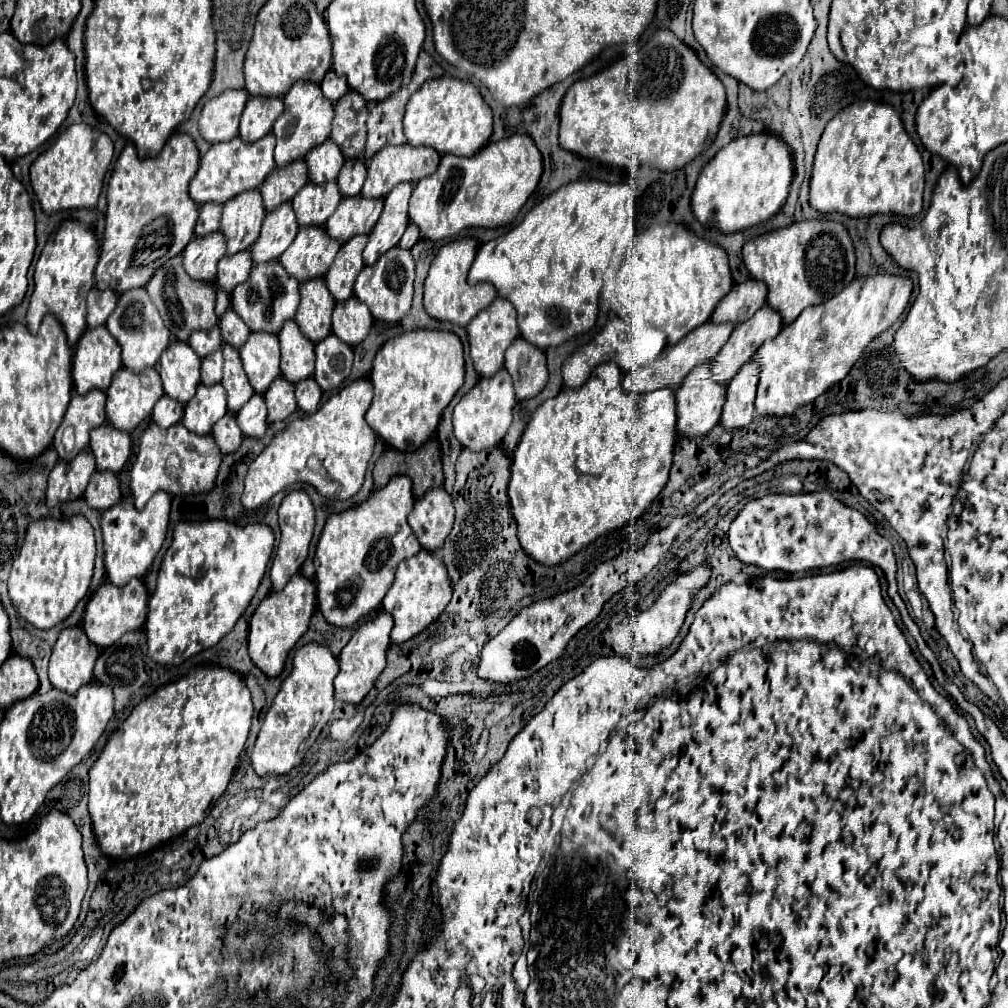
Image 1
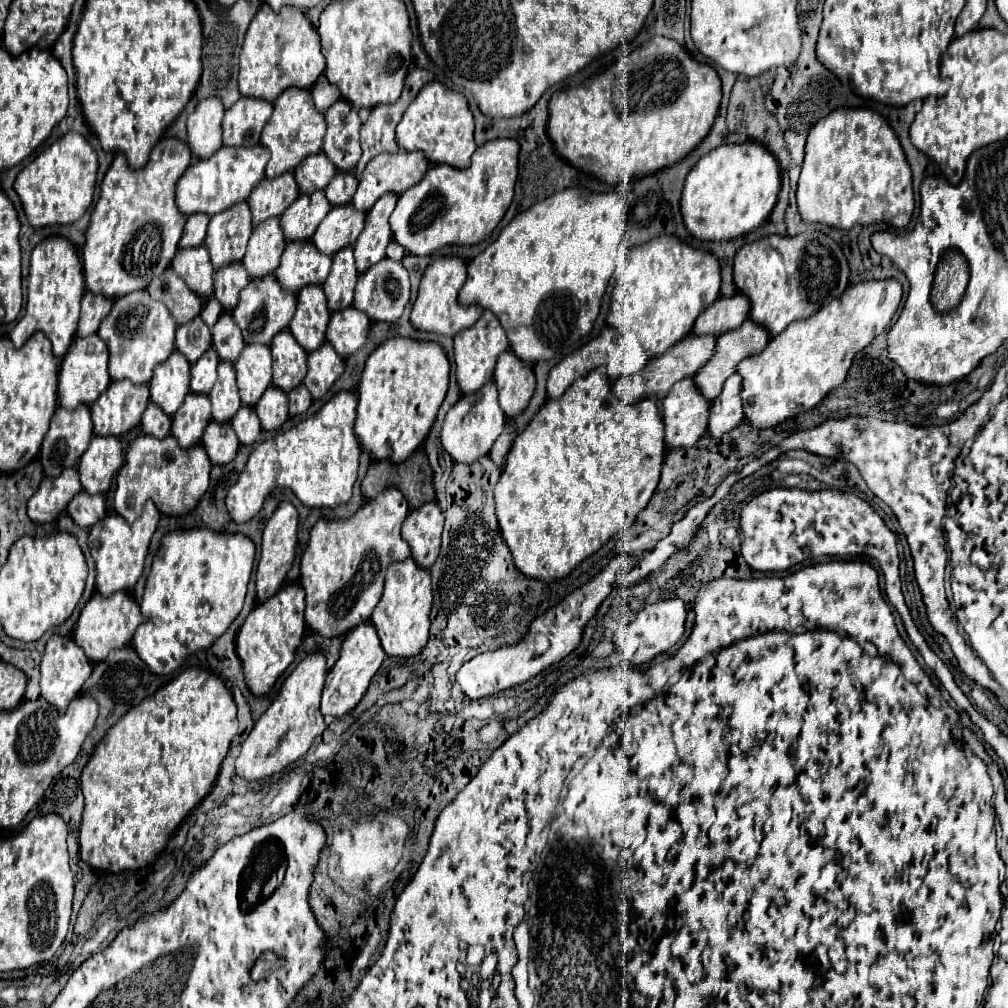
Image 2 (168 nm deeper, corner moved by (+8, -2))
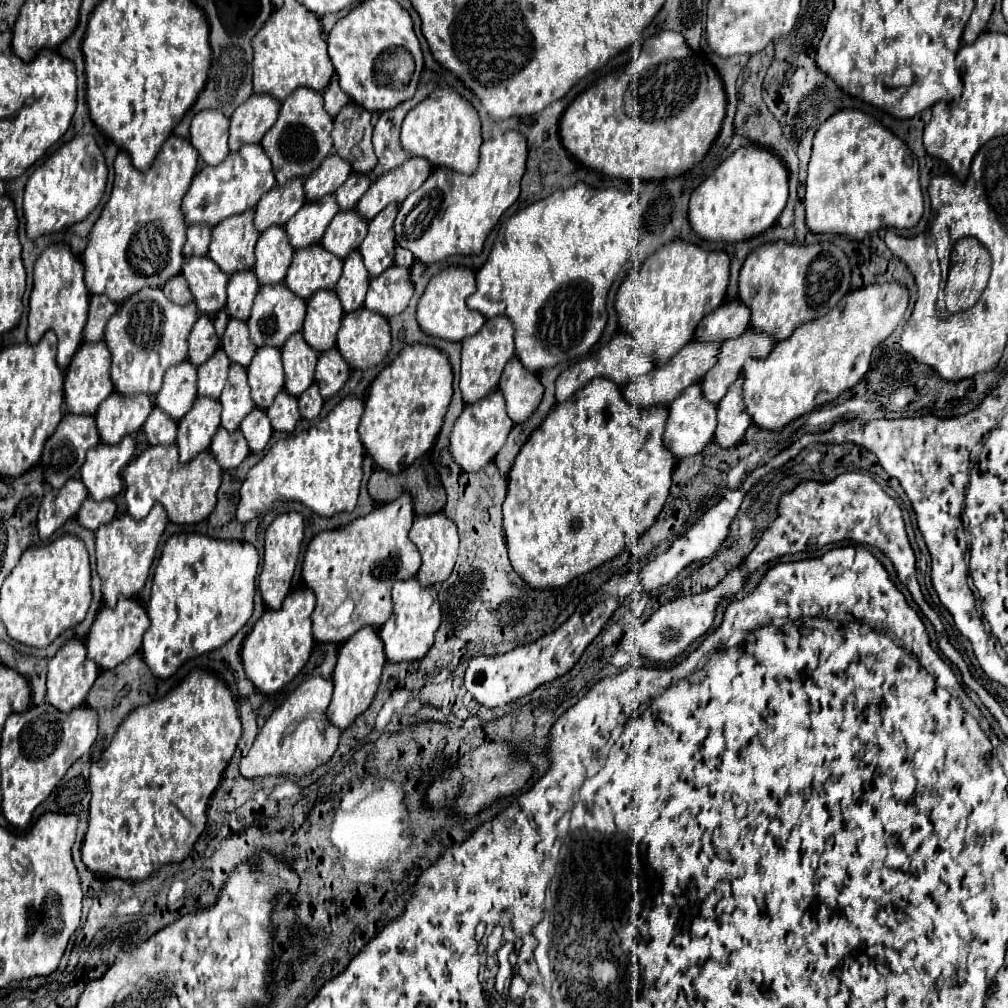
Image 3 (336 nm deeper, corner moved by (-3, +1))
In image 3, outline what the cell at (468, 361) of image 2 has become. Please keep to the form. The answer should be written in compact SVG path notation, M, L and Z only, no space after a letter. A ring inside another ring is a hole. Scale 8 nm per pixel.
M492 317L484 327L462 341L462 371L460 371L460 391L464 403L476 403L484 395L492 393L498 387L498 379L504 371L508 359L514 357L514 325L508 317Z

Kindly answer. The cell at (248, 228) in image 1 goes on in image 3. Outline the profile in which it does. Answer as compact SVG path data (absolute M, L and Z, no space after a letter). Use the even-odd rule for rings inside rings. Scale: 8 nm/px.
M254 211L224 219L224 223L212 229L212 241L208 257L226 273L254 267L254 245L258 241L258 231L254 227Z

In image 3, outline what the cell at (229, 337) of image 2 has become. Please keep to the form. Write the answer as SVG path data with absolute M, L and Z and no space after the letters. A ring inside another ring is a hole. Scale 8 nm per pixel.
M230 319L226 333L222 337L222 349L226 351L228 359L232 363L238 363L242 367L248 367L252 361L256 347L252 347L250 335L248 335L248 325L240 319Z

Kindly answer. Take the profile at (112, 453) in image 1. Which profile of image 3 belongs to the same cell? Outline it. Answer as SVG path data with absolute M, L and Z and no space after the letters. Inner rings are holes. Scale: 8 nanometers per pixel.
M124 437L116 445L100 443L82 465L82 483L94 501L116 497L124 487L124 469L134 455L134 439Z

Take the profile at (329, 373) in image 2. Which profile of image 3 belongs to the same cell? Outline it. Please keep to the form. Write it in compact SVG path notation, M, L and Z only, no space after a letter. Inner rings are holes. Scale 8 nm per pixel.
M332 347L330 351L320 353L318 365L316 365L316 379L314 379L314 383L318 385L320 395L324 399L332 397L346 383L348 375L350 375L350 367L340 357L340 351L336 347Z

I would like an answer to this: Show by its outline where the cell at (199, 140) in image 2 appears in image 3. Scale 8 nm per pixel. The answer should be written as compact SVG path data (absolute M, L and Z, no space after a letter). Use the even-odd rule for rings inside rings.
M208 109L194 115L190 125L190 143L206 165L218 165L228 153L228 119L222 111Z

